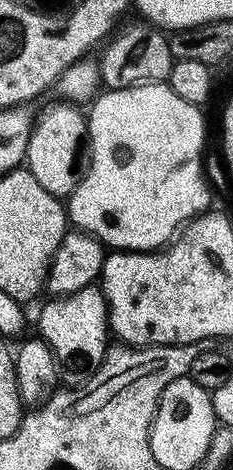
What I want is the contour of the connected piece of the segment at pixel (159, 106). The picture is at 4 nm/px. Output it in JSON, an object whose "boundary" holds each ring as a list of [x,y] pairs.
{"boundary":[[[165,82],[137,83],[129,88],[105,90],[92,104],[93,109],[87,112],[89,170],[77,189],[67,197],[68,223],[113,250],[152,252],[164,249],[182,226],[210,207],[209,188],[201,173],[201,151],[205,148],[202,109],[184,101]]]}

